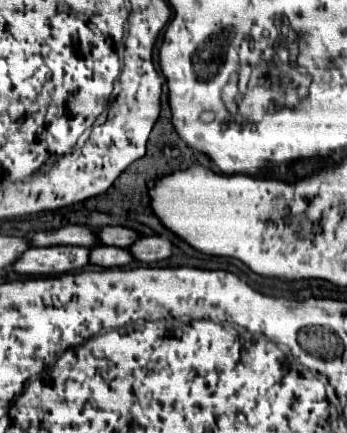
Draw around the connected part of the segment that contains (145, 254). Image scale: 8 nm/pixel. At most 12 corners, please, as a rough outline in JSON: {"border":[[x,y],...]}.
{"border":[[142,237],[130,251],[140,263],[156,263],[174,253],[166,237]]}

